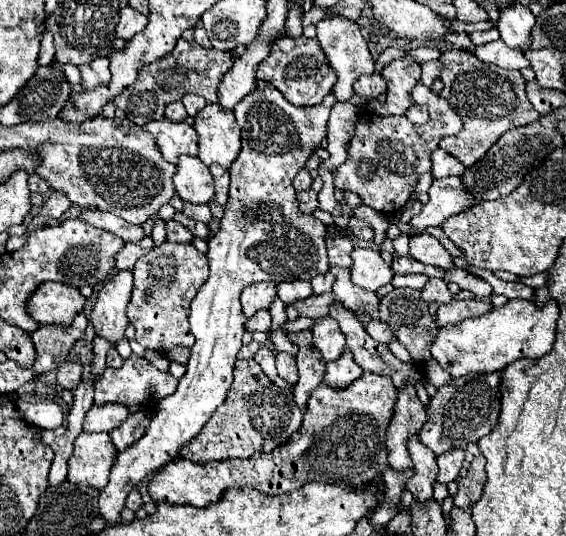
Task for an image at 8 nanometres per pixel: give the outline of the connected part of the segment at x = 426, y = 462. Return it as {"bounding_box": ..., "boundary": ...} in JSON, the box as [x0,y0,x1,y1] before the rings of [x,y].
{"bounding_box":[406,437,436,503],"boundary":[[[414,437],[412,441],[408,441],[408,451],[410,457],[414,461],[414,475],[408,479],[406,489],[412,493],[412,497],[420,503],[426,503],[432,499],[432,485],[436,479],[436,457],[432,455],[432,451],[424,445],[420,445],[420,441]]]}

